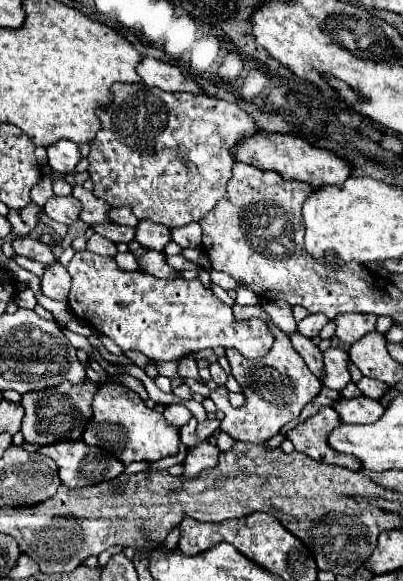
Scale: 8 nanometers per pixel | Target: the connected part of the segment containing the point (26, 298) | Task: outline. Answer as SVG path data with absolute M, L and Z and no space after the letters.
M26 289L21 291L19 295L16 295L16 303L18 307L24 309L34 310L35 306L37 305L36 299L34 297L34 293L30 289Z

